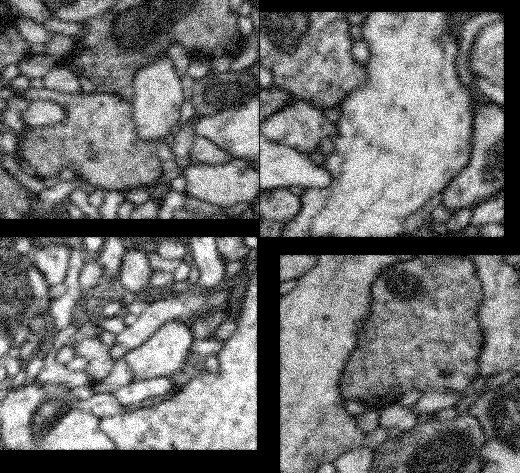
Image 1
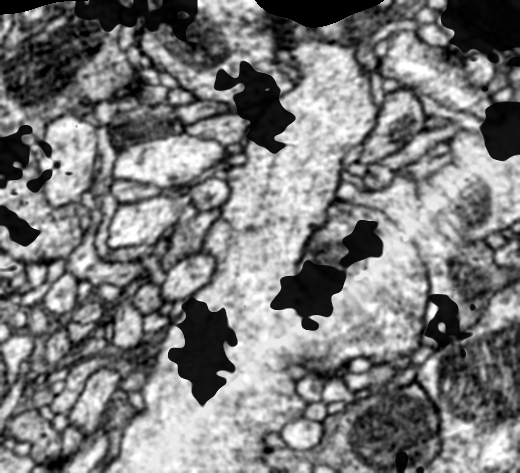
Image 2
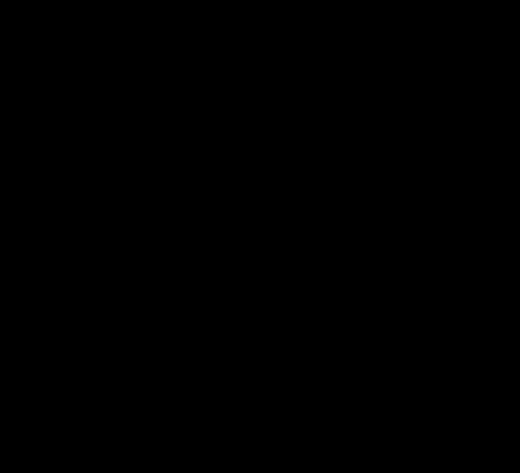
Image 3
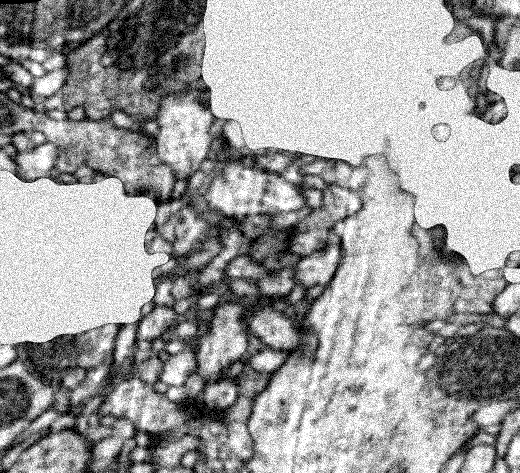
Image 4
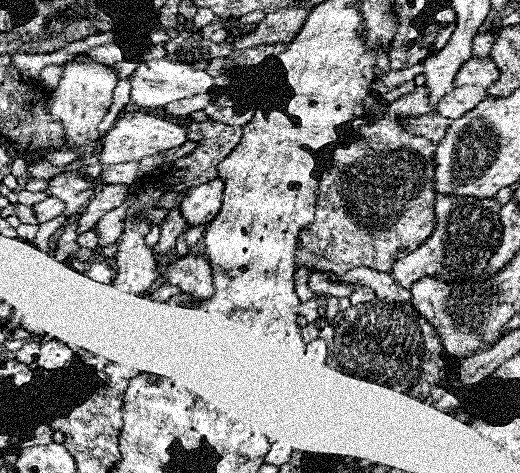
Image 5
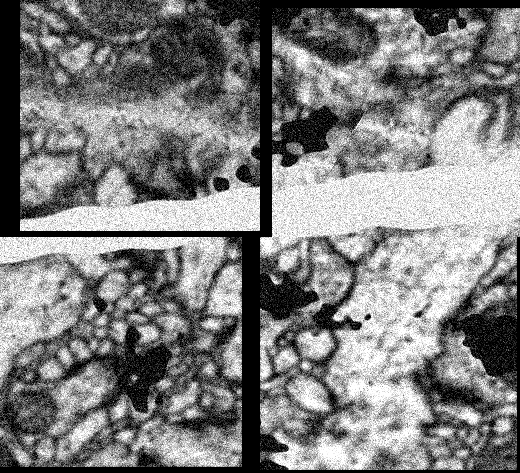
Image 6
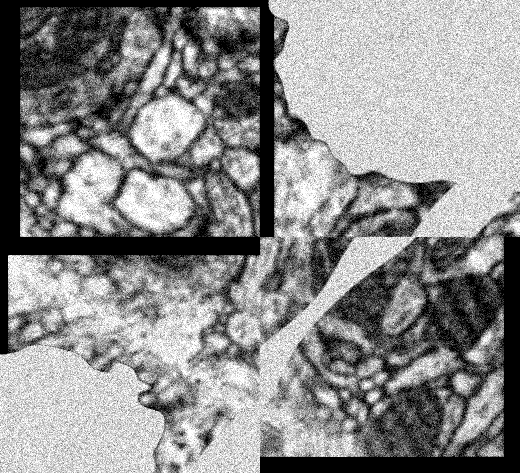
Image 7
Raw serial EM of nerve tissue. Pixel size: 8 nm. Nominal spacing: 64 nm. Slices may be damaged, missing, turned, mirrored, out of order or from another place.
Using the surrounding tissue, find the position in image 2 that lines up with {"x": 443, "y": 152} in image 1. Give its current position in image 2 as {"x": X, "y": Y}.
{"x": 347, "y": 131}

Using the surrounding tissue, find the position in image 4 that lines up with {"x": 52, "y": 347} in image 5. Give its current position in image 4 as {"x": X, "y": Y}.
{"x": 170, "y": 359}

